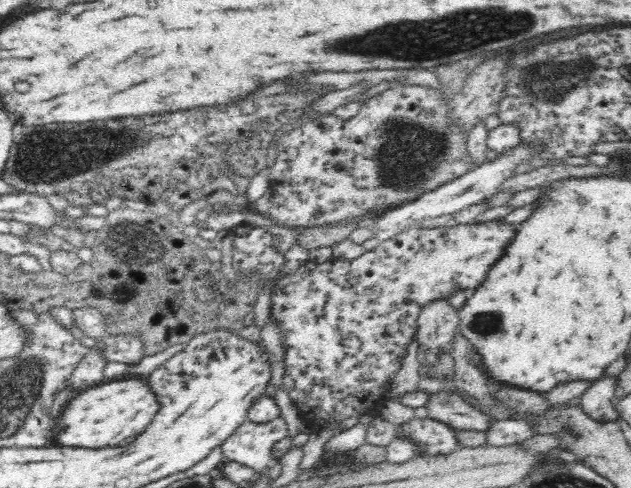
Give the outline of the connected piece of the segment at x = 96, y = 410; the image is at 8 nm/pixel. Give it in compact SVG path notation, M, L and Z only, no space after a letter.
M130 376L128 378L117 378L115 380L105 380L91 386L89 390L84 388L69 397L67 404L62 408L63 414L57 420L57 430L55 430L55 438L61 446L79 446L79 448L105 448L105 446L123 446L133 442L131 438L139 436L149 422L153 420L153 416L159 410L159 404L155 400L155 395L149 386L147 386L146 378Z

